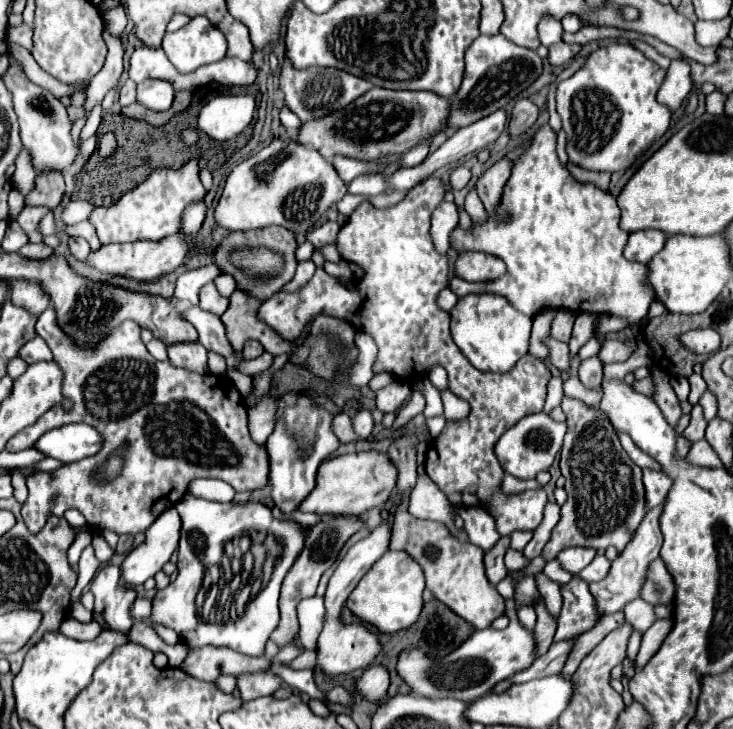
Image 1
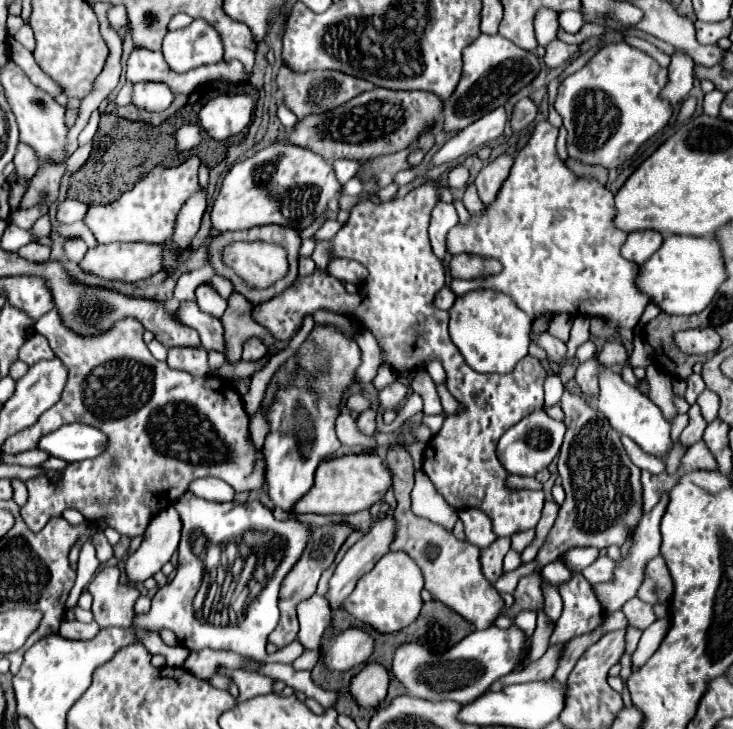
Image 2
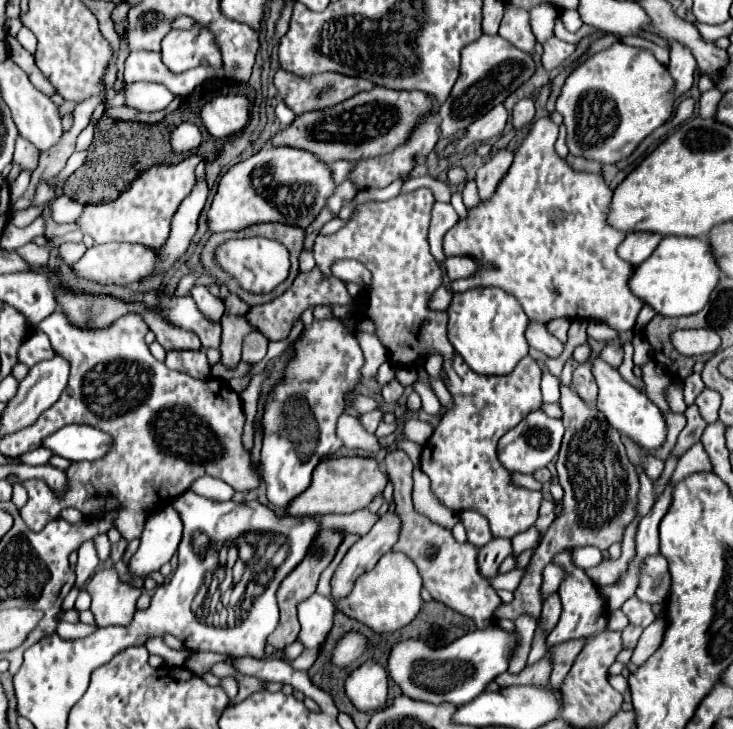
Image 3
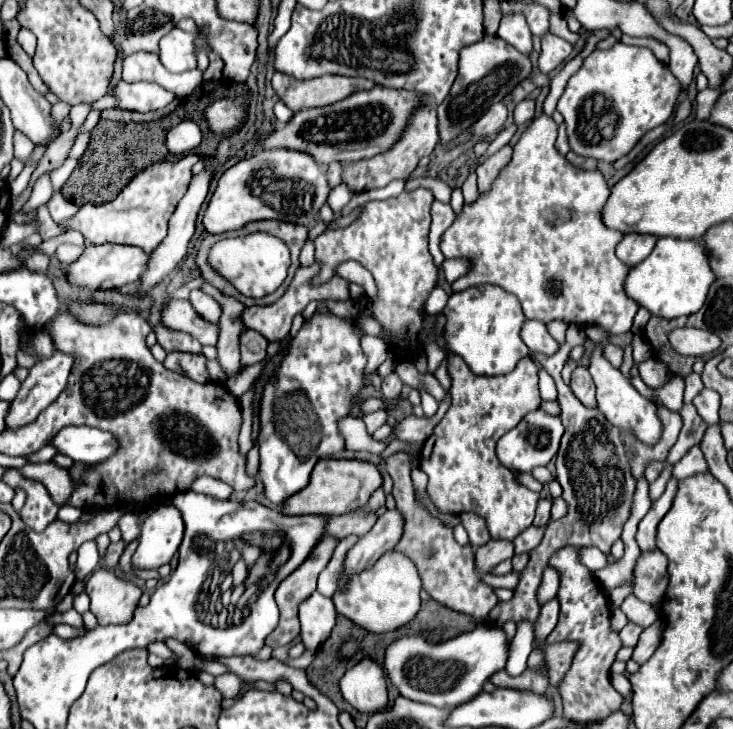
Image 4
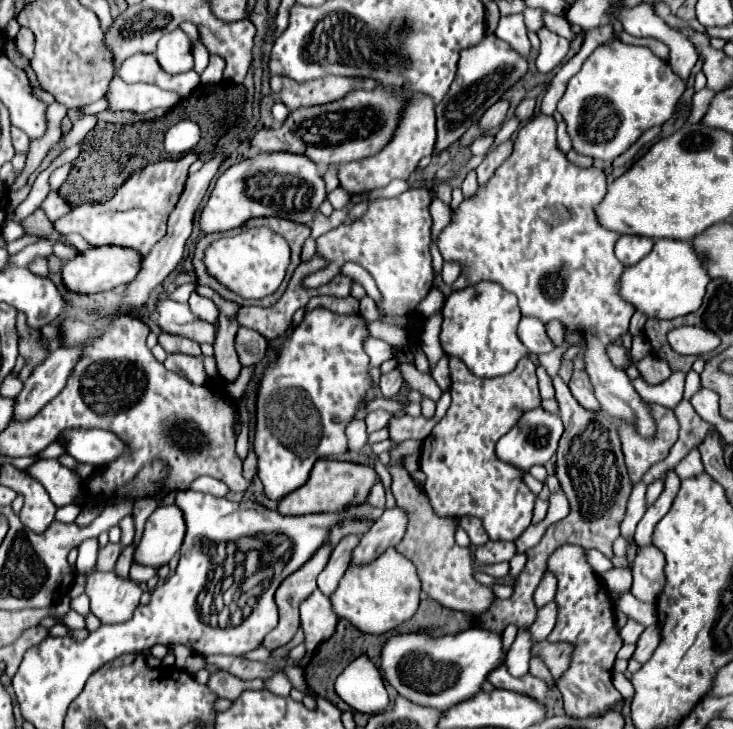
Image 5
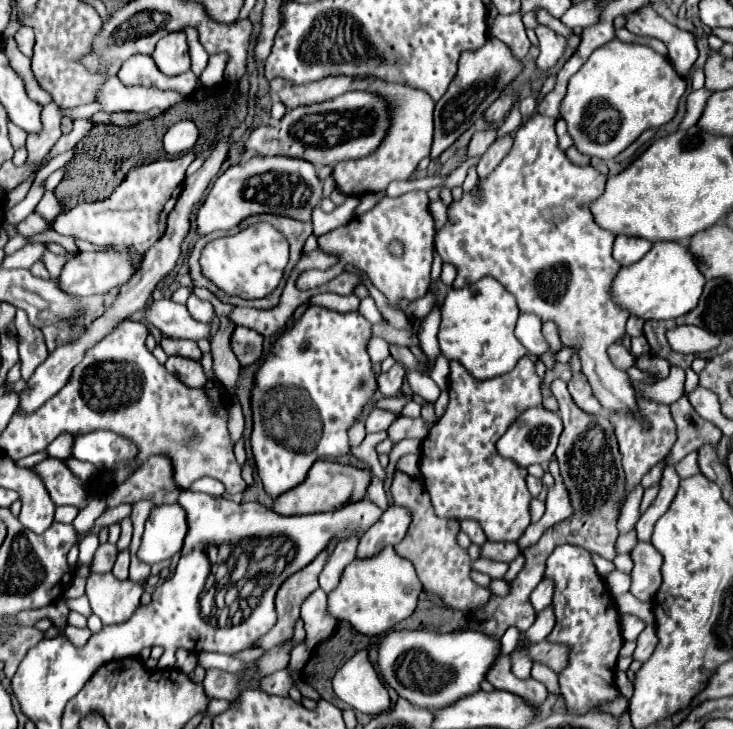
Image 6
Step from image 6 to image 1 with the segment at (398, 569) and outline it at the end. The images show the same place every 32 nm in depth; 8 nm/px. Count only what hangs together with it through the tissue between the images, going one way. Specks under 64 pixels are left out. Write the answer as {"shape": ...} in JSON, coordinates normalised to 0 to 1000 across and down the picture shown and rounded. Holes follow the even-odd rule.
{"shape":[[[529,754],[488,798],[480,815],[472,823],[472,831],[494,853],[513,859],[518,867],[543,867],[565,856],[576,837],[576,809],[578,809],[578,785],[570,771],[562,768],[554,757]]]}

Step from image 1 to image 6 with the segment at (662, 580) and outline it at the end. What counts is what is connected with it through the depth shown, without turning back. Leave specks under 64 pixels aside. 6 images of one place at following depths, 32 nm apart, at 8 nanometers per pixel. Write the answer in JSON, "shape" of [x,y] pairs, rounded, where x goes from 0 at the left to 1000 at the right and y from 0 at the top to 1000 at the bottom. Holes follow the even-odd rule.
{"shape":[[[870,743],[862,752],[859,765],[865,771],[859,812],[873,826],[887,826],[903,801],[903,787],[900,787],[903,763],[887,743]]]}

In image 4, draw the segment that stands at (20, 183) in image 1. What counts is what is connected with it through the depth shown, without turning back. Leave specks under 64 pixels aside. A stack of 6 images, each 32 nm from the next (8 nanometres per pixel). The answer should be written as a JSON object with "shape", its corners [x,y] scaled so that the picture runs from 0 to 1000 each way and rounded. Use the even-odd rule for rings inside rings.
{"shape":[[[19,178],[19,206],[22,206],[19,214],[30,217],[35,222],[44,211],[44,203],[46,203],[46,198],[27,178]]]}

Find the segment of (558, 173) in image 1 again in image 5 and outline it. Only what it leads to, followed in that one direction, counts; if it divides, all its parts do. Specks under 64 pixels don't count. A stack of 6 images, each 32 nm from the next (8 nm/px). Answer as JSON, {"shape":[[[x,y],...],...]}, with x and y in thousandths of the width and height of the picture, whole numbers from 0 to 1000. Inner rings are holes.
{"shape":[[[734,156],[718,173],[709,176],[701,206],[688,225],[674,236],[671,247],[660,258],[652,258],[644,272],[633,272],[625,285],[617,288],[614,307],[598,324],[598,343],[606,357],[630,365],[617,398],[630,398],[658,384],[685,390],[707,409],[712,431],[731,433],[739,442],[761,439],[769,447],[769,458],[789,458],[797,466],[797,508],[802,508],[810,540],[821,562],[840,579],[862,579],[870,593],[889,601],[895,582],[884,565],[884,557],[865,535],[851,508],[838,505],[827,486],[827,475],[857,455],[857,442],[865,431],[862,420],[843,406],[843,381],[851,365],[838,351],[838,335],[846,321],[821,313],[813,302],[810,283],[827,269],[827,241],[816,230],[789,230],[775,222],[772,211],[759,200],[759,167],[753,159]]]}

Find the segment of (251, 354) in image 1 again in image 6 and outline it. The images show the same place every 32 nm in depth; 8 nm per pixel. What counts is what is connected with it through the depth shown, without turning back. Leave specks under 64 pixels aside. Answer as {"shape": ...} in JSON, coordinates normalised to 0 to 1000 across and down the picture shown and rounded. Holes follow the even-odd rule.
{"shape":[[[322,447],[317,455],[317,483],[322,486],[330,502],[347,499],[360,483],[360,464],[341,450]]]}

